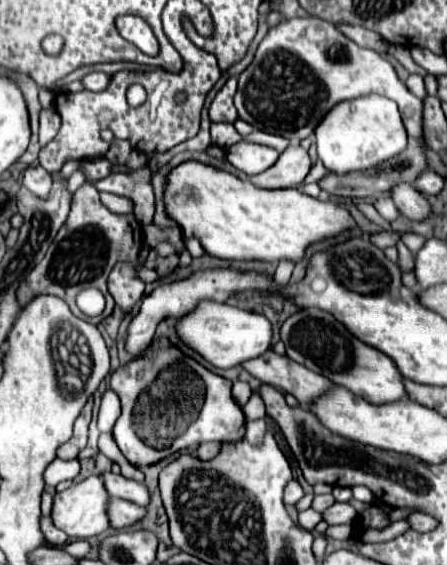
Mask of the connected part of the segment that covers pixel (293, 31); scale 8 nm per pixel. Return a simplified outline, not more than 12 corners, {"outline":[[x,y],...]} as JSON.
{"outline":[[320,17],[282,19],[238,79],[254,129],[302,141],[336,103],[422,99],[390,61]]}

